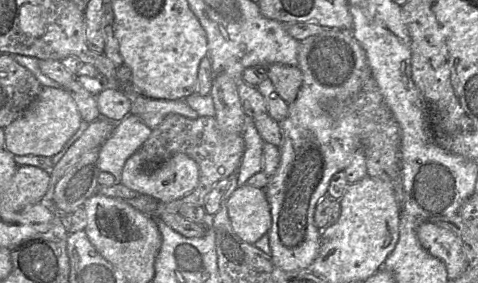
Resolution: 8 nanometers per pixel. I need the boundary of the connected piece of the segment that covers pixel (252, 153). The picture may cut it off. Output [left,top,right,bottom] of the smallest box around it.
[237,116,265,186]

